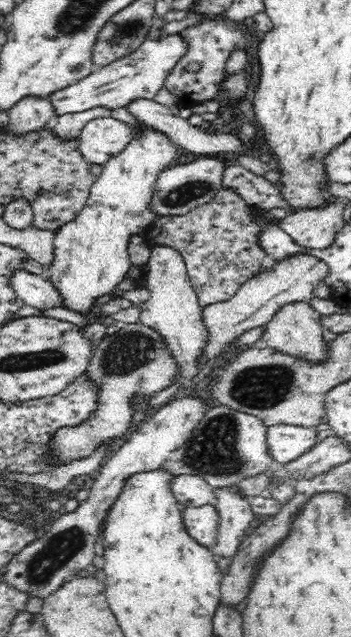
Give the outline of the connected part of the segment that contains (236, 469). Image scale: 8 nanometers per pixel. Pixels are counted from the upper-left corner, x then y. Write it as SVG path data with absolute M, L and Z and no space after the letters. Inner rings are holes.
M211 404L186 442L163 463L169 474L201 477L212 488L237 485L242 479L272 471L274 457L267 443L267 426L254 415Z

